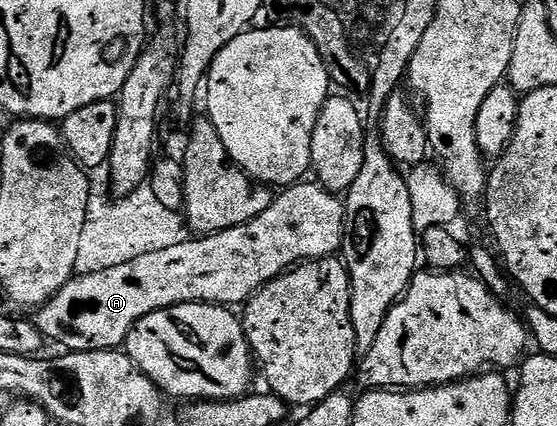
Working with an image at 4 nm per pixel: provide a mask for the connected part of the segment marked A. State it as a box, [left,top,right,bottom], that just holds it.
[35,180,346,351]

